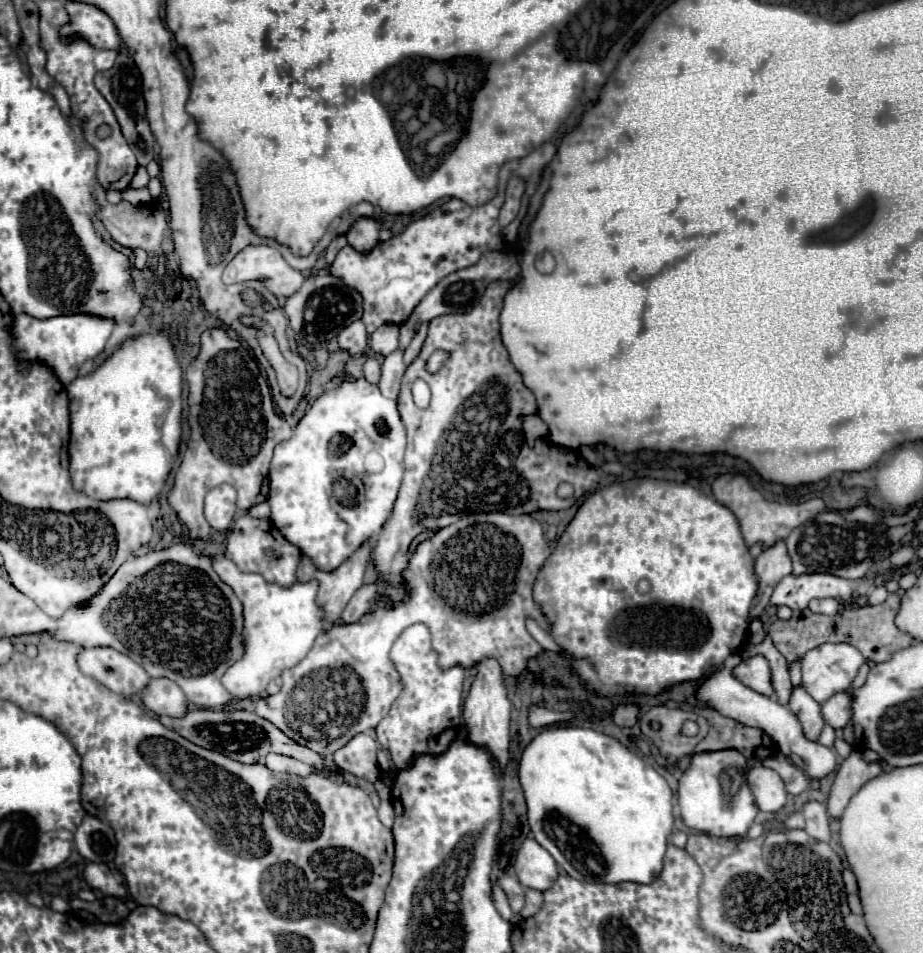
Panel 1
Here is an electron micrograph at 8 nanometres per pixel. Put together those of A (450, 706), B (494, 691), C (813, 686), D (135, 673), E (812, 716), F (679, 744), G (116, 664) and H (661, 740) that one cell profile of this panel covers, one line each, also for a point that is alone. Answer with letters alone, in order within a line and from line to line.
A
B
C
D G
E
F H

